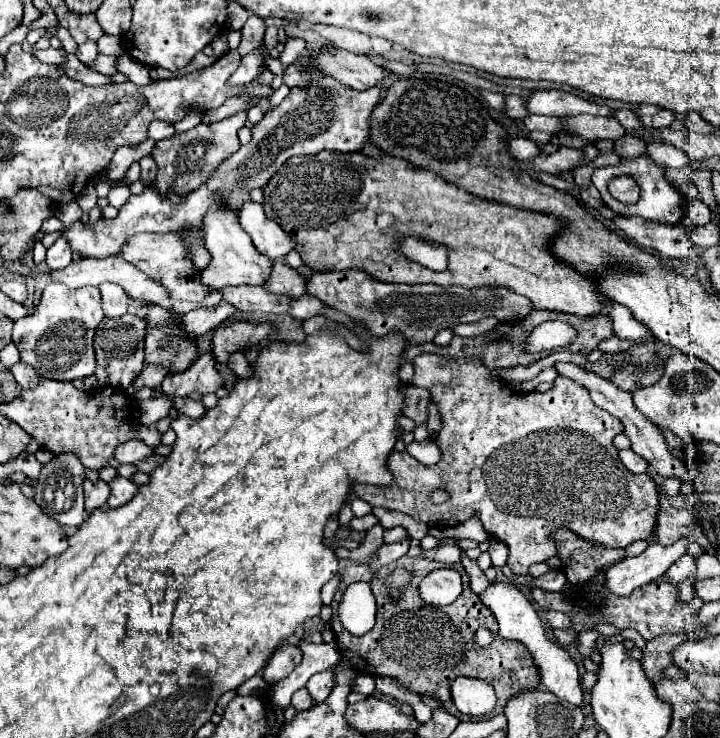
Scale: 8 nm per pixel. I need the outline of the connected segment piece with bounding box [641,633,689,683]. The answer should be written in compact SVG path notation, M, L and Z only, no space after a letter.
M659 635L657 639L651 639L645 649L643 649L643 657L641 657L641 667L645 671L645 675L655 683L663 677L663 669L667 665L673 663L671 659L671 651L673 647L681 645L689 635Z

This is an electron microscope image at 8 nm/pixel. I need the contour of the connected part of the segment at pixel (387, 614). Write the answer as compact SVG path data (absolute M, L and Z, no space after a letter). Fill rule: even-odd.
M405 555L397 563L391 563L383 569L379 569L377 581L371 583L371 591L377 599L377 623L371 631L367 631L361 637L355 637L347 629L343 629L339 615L337 615L337 607L343 597L343 591L353 581L371 581L371 571L365 565L345 567L345 571L341 573L341 583L339 583L333 603L331 603L331 607L333 607L331 627L337 635L339 651L351 661L351 665L357 673L365 673L371 677L393 677L421 695L425 695L425 693L437 695L441 699L441 705L445 707L445 711L449 711L451 715L459 715L461 721L475 721L477 717L463 715L457 711L457 707L453 705L453 699L451 699L451 683L457 677L483 679L491 687L495 687L495 693L497 693L497 707L495 707L495 713L489 713L489 717L499 715L505 711L505 703L513 695L541 687L539 677L537 677L537 667L533 667L533 655L529 655L529 649L523 643L509 641L499 635L493 613L489 613L489 607L485 607L477 599L477 595L471 591L469 575L465 573L465 569L461 565L457 567L457 571L463 577L463 593L451 605L445 605L445 607L435 607L435 605L423 603L423 599L419 597L417 585L421 583L421 579L425 575L429 575L433 569L439 569L439 567L443 567L443 565L437 561ZM397 567L405 567L405 569L413 571L413 583L409 583L409 587L401 593L397 603L389 603L387 593L391 593L393 589L387 589L383 581L387 579L389 571L393 571ZM481 627L485 627L493 633L493 641L489 647L479 647L475 643L475 633Z

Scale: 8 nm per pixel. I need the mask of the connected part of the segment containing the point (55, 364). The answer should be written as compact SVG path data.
M49 283L33 315L15 321L13 343L21 351L21 361L29 363L41 377L55 381L85 379L93 375L97 367L93 335L103 317L97 287L69 289L63 283Z

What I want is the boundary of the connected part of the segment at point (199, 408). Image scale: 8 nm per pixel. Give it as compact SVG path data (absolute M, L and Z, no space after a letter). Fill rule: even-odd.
M181 397L181 399L173 399L173 405L179 409L181 415L187 415L187 417L193 417L193 419L199 419L205 415L205 407L203 403L191 399L191 397Z

